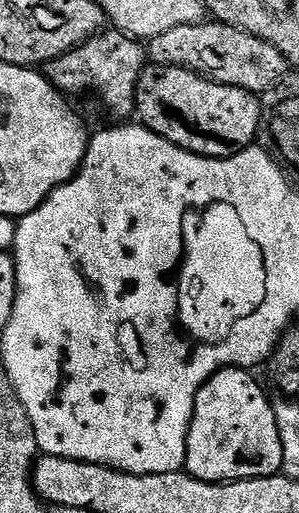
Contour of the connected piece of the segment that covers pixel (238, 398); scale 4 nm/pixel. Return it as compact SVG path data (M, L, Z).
M218 369L199 388L195 414L187 436L186 472L202 481L248 481L254 477L273 477L283 468L281 435L275 418L275 405L255 382L254 372L245 369Z

